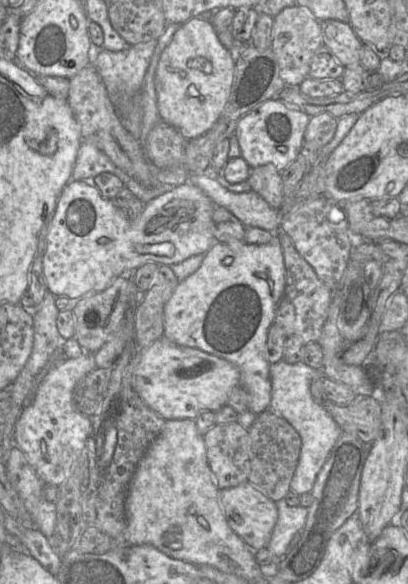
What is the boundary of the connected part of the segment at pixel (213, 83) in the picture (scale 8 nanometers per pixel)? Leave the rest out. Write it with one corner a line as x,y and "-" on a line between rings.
193,17
181,24
162,51
155,72
157,107
162,121
187,140
206,133
229,99
235,61
218,39
210,20

